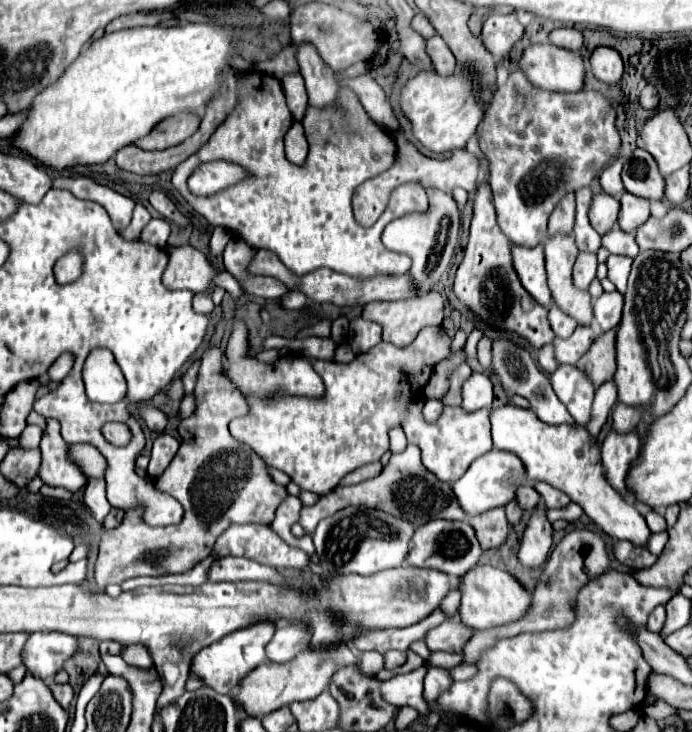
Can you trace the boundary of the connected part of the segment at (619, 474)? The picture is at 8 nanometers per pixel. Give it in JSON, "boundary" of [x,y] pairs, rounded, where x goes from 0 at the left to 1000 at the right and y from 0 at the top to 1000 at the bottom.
{"boundary":[[[882,590],[870,607],[870,637],[876,656],[905,680],[913,678],[905,656],[913,634],[925,620],[925,609],[928,604],[919,590],[910,590],[910,596],[890,596],[890,590]]]}

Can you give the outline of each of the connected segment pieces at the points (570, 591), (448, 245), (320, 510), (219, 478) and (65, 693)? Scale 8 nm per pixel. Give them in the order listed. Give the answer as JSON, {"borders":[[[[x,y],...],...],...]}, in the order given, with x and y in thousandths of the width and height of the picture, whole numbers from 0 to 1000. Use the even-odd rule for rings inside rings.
{"borders":[[[[832,721],[821,727],[809,743],[798,751],[795,765],[786,776],[786,781],[777,790],[777,798],[772,803],[772,836],[754,847],[754,852],[737,852],[737,858],[720,858],[720,863],[685,863],[679,877],[671,883],[671,904],[682,907],[685,896],[702,885],[702,880],[714,880],[720,869],[743,869],[751,863],[786,863],[786,861],[803,861],[818,858],[832,847],[832,820],[835,809],[858,790],[882,781],[882,754],[876,749],[876,740],[867,730],[850,724],[850,721]]],[[[618,257],[621,284],[613,292],[587,292],[575,301],[566,301],[552,317],[552,333],[566,342],[595,352],[592,383],[604,404],[618,402],[639,380],[645,366],[653,358],[656,339],[662,333],[662,314],[665,314],[665,287],[656,270],[633,257]]],[[[590,607],[587,615],[566,620],[564,631],[555,637],[555,642],[543,653],[512,661],[512,664],[491,664],[483,672],[477,672],[477,678],[465,678],[454,691],[439,691],[434,697],[431,713],[445,730],[451,730],[457,716],[465,708],[474,708],[500,691],[529,691],[529,694],[555,697],[555,699],[564,699],[566,705],[575,705],[598,716],[598,721],[630,708],[642,708],[642,710],[673,708],[673,702],[668,702],[668,694],[662,694],[662,683],[653,675],[650,664],[645,658],[636,658],[621,642],[613,639],[613,634],[607,631],[607,612],[598,607]]],[[[315,475],[298,478],[289,495],[280,546],[283,560],[277,568],[260,574],[257,582],[257,590],[263,596],[260,615],[237,648],[223,658],[231,672],[246,675],[263,689],[263,716],[223,721],[208,716],[204,693],[182,697],[176,716],[165,724],[150,724],[147,730],[136,776],[142,801],[176,798],[179,792],[197,787],[272,781],[298,760],[303,760],[312,735],[332,716],[390,716],[396,710],[396,699],[408,678],[413,678],[413,667],[396,661],[384,648],[384,634],[379,626],[373,626],[367,615],[355,612],[355,607],[338,601],[329,590],[329,577],[341,568],[355,566],[355,546],[327,514],[321,481]],[[225,754],[234,754],[234,762],[220,762]]],[[[75,932],[75,934],[72,934],[72,943],[75,943],[81,959],[84,959],[90,967],[98,967],[98,964],[101,964],[104,951],[107,951],[101,934],[81,934],[81,932]]]]}

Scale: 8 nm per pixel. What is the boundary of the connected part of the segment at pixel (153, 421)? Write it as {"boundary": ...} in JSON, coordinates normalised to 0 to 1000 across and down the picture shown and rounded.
{"boundary":[[[197,549],[197,555],[202,560],[202,574],[212,585],[223,590],[237,590],[237,582],[243,579],[243,568],[218,553],[212,553],[211,549]]]}

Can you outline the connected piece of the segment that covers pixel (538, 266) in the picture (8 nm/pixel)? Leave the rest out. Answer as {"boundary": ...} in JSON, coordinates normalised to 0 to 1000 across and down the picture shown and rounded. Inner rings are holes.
{"boundary":[[[740,336],[740,350],[743,350],[743,369],[751,377],[754,391],[769,402],[769,407],[777,415],[792,421],[798,413],[798,402],[789,388],[786,339],[783,336],[772,336],[772,339]]]}

